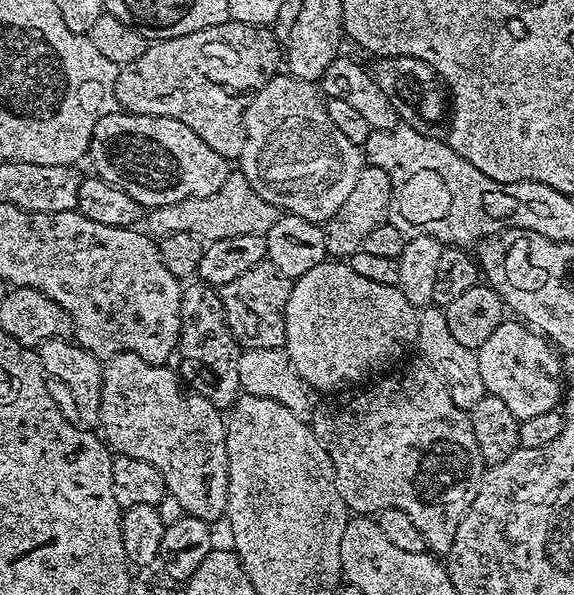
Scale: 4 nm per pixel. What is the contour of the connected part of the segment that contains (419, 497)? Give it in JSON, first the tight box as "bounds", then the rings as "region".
{"bounds":[311,363,487,555],"region":[[[418,363],[418,365],[409,365],[406,369],[399,370],[398,373],[392,373],[390,372],[388,375],[382,376],[380,380],[373,383],[378,383],[378,385],[370,384],[368,387],[365,387],[370,387],[370,389],[362,388],[360,390],[362,393],[358,397],[341,398],[341,395],[337,395],[334,396],[337,397],[334,401],[325,401],[322,405],[320,402],[314,408],[311,428],[315,439],[321,441],[321,446],[325,448],[327,455],[331,459],[333,470],[337,476],[337,490],[341,498],[345,500],[346,509],[357,515],[376,515],[383,509],[403,511],[405,514],[411,515],[411,523],[415,523],[415,527],[419,527],[419,531],[423,531],[426,546],[434,554],[445,555],[448,554],[449,548],[455,543],[455,531],[459,527],[463,515],[467,515],[471,503],[475,503],[475,495],[479,491],[481,479],[485,476],[487,466],[481,458],[479,443],[475,443],[472,416],[466,410],[460,409],[455,403],[455,399],[451,399],[451,391],[448,385],[430,365]]]}

